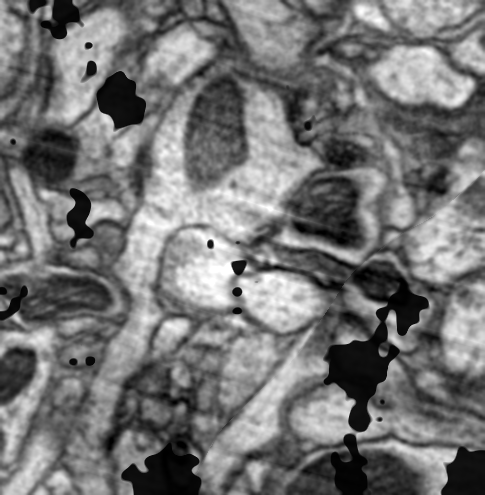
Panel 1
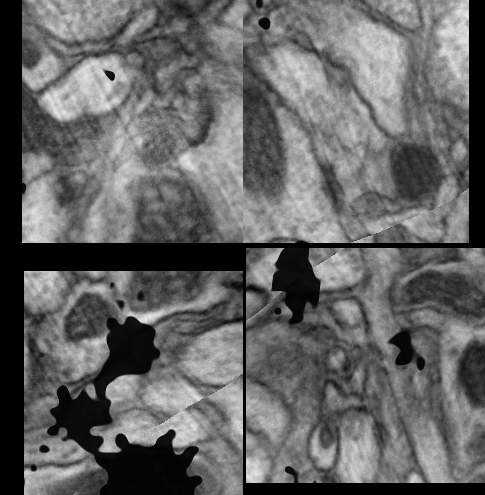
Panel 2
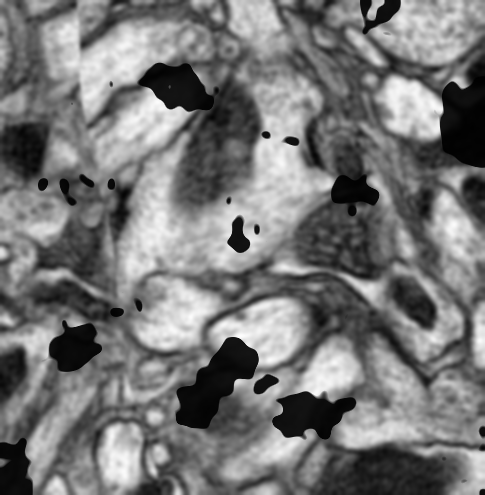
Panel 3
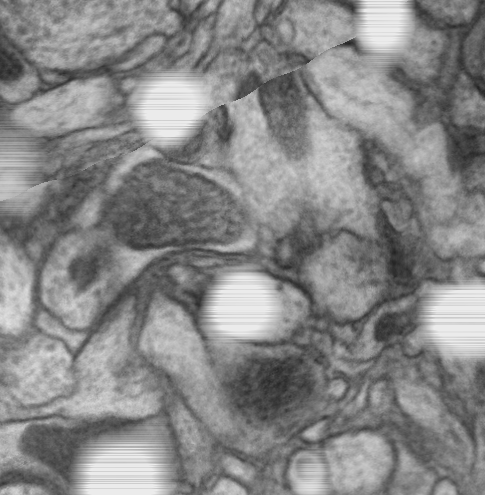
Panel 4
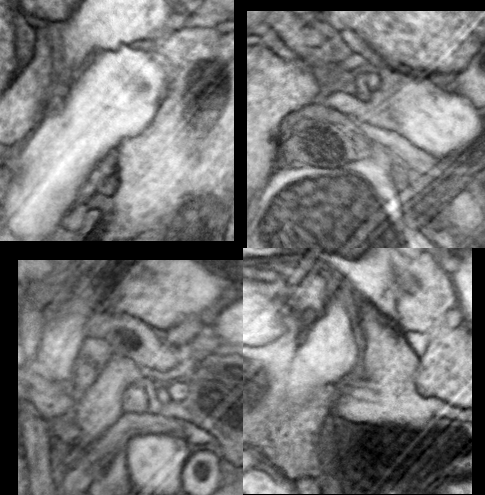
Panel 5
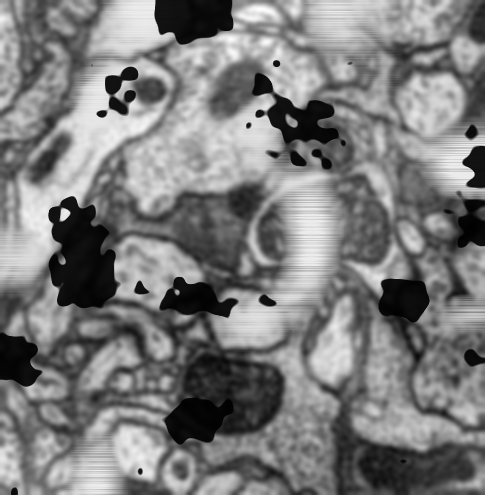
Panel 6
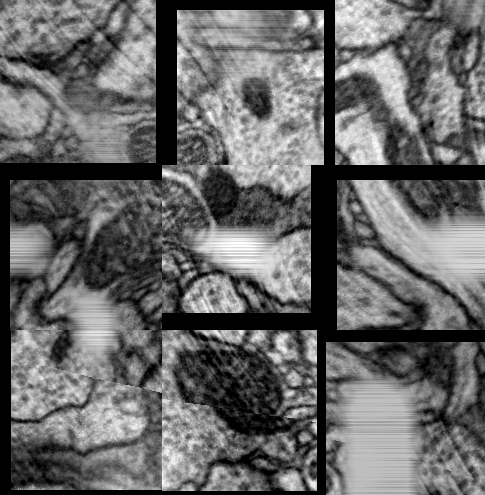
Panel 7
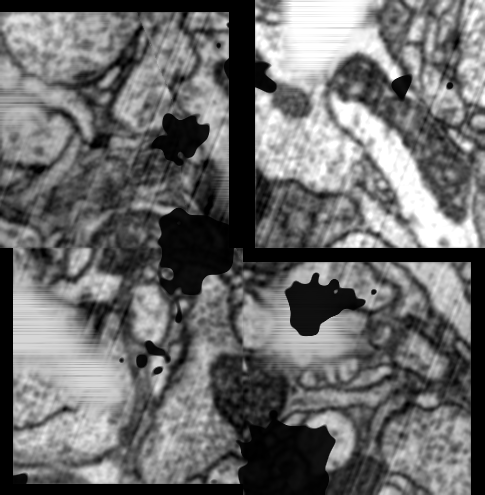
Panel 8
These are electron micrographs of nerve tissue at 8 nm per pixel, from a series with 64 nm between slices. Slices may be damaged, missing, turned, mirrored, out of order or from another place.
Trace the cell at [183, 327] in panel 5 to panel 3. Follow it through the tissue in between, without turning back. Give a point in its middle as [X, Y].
[148, 369]

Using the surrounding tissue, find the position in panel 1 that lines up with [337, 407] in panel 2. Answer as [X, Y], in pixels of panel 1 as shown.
[169, 424]

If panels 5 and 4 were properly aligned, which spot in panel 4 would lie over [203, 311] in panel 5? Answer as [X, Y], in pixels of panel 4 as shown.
[325, 301]

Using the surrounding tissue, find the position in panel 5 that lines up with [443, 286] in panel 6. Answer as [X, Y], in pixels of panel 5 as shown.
[445, 298]

